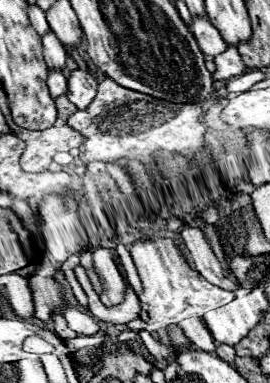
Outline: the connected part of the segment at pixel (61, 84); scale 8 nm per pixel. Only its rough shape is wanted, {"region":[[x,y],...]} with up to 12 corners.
{"region":[[49,71],[47,85],[53,99],[67,93],[67,77]]}

